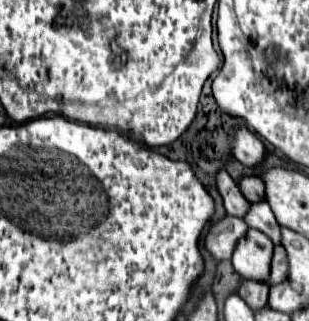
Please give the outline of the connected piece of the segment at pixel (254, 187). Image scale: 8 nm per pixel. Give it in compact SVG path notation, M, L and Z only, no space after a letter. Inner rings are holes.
M241 177L239 179L239 189L247 201L261 201L265 197L265 187L263 181L257 177Z

